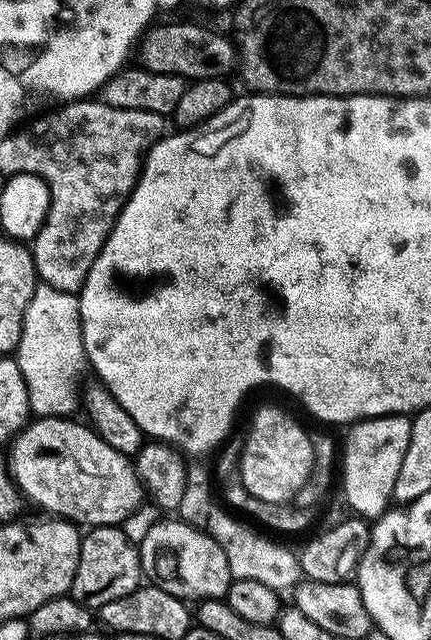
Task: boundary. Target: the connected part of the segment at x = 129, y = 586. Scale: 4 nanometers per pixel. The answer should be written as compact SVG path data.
M95 526L82 535L80 564L76 564L76 576L72 580L69 597L80 604L97 608L128 596L128 592L143 585L142 561L135 539L125 534L122 526Z

